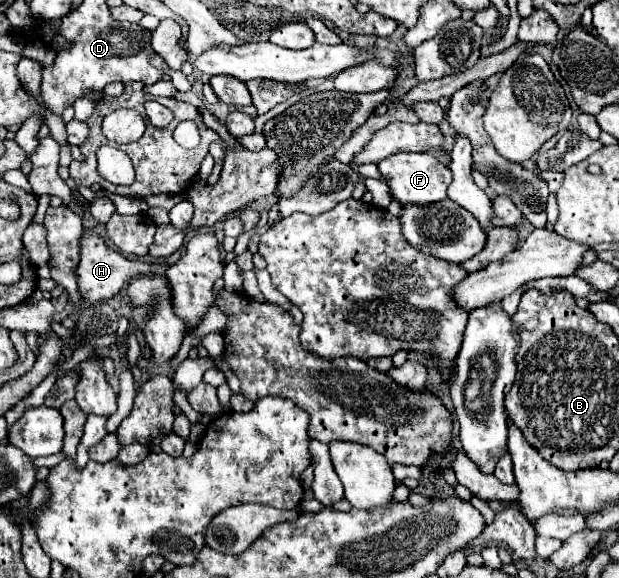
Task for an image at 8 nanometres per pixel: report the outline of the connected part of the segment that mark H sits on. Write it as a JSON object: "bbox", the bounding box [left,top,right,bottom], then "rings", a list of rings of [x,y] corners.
{"bbox":[78,230,168,302],"rings":[[[86,230],[86,234],[82,236],[82,260],[80,260],[80,266],[78,266],[78,288],[84,296],[82,302],[102,302],[102,300],[108,300],[112,298],[114,294],[118,294],[122,290],[122,286],[134,278],[134,274],[142,274],[148,270],[156,270],[156,272],[166,272],[168,266],[166,264],[144,264],[140,260],[126,260],[124,256],[120,256],[120,252],[114,252],[112,246],[106,244],[106,240],[102,236],[98,236],[94,230]]]}

